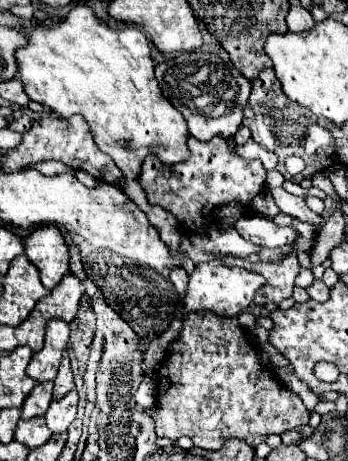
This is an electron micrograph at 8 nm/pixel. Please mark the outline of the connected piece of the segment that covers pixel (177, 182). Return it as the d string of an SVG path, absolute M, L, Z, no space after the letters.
M193 136L189 138L191 156L187 162L175 164L171 168L157 162L149 154L143 162L143 172L139 184L147 192L151 204L161 204L169 210L187 232L205 234L205 226L219 204L229 204L231 200L239 204L249 204L265 188L265 168L259 160L243 160L231 150L231 142L223 138L213 138L209 142L199 142Z

